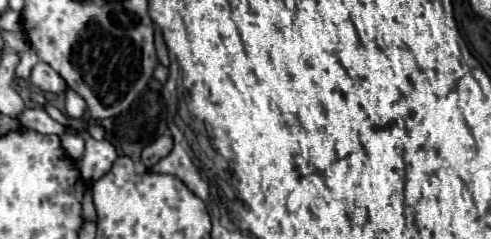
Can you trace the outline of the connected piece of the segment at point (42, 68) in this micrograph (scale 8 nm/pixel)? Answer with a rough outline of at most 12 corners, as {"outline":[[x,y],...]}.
{"outline":[[37,62],[31,84],[43,92],[65,92],[65,80],[45,62]]}

